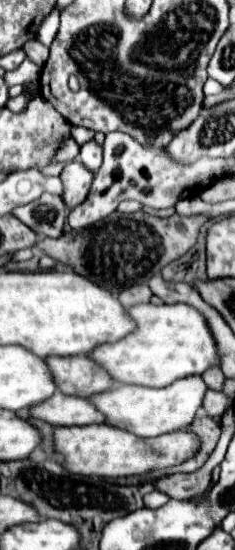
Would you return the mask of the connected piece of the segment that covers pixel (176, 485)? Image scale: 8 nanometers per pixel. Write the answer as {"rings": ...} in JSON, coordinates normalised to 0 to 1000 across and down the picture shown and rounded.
{"rings":[[[877,845],[826,860],[749,860],[749,864],[715,864],[664,875],[664,889],[698,893],[706,900],[723,900],[732,907],[817,907],[860,900],[902,875],[902,853],[885,853]]]}

